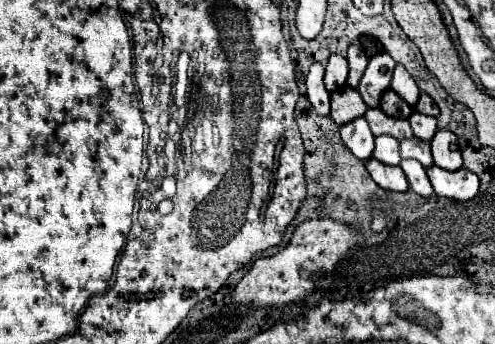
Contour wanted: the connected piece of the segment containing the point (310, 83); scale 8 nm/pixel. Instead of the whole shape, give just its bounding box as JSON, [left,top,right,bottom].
[305,63,331,115]

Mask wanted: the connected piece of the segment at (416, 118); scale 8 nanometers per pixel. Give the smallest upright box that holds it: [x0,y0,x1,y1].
[409,111,437,141]

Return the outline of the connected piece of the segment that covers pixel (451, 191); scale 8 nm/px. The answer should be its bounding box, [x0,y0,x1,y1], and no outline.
[427,165,479,201]

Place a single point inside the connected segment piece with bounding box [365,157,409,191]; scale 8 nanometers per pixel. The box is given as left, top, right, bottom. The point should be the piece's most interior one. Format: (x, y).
(391, 178)

